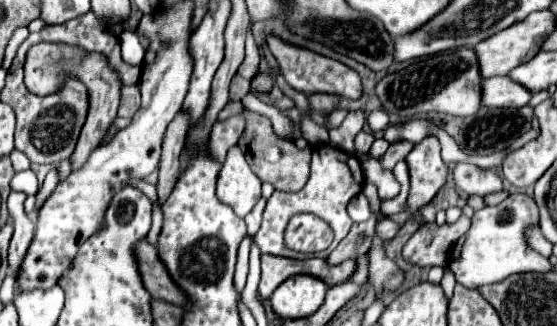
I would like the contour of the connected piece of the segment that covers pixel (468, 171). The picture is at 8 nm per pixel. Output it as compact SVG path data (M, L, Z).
M458 162L452 170L452 176L454 176L456 188L466 194L486 196L490 192L498 192L504 188L502 178L498 176L496 170L490 170L490 168L484 170L466 162Z

